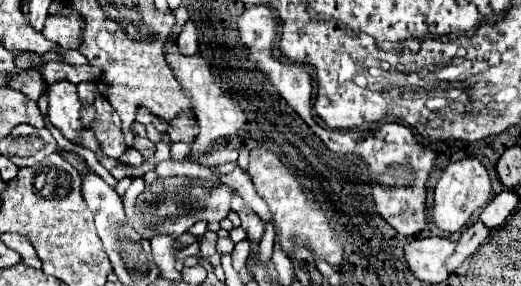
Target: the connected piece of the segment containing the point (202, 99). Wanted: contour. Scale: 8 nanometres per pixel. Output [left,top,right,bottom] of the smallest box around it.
[164,41,246,152]

